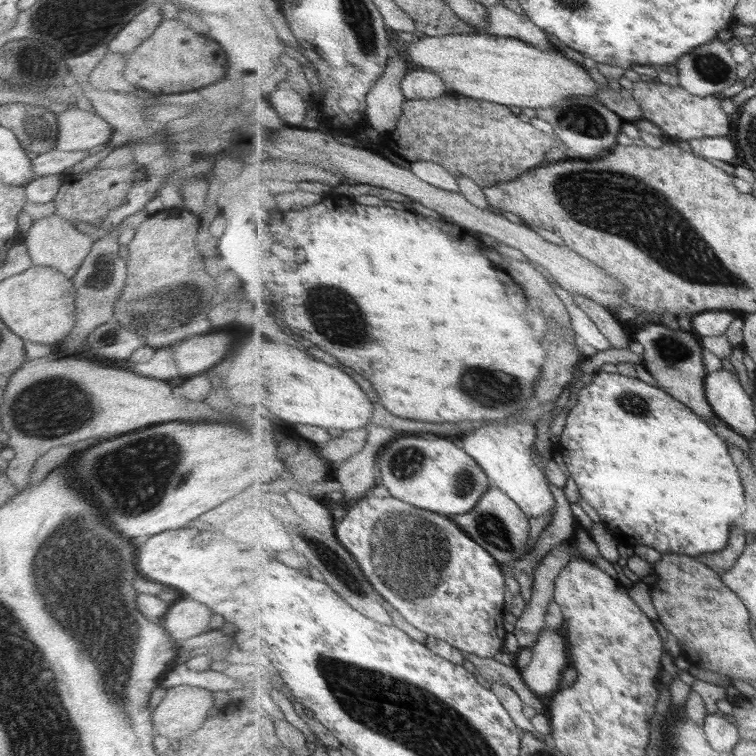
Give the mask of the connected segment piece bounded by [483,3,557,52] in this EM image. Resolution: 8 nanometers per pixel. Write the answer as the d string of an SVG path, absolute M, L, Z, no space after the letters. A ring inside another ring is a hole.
M503 3L492 6L490 10L490 24L483 32L496 35L497 37L512 37L524 39L546 52L557 50L556 44L550 39L550 35L543 28L540 28L531 17L518 14L510 10Z

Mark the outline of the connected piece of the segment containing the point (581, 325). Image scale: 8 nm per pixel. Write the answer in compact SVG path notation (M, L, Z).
M564 288L559 290L559 295L564 298L566 307L572 310L572 321L575 330L582 341L589 343L599 350L612 350L612 342L598 329L597 324L588 316L588 312L582 309L576 302L574 296Z

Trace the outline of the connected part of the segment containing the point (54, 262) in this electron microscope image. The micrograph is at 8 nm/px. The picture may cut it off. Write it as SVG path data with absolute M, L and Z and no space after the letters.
M55 213L43 219L34 220L24 240L33 265L59 270L70 280L80 269L94 243L95 240L91 236L80 232L71 221L64 220L62 216Z

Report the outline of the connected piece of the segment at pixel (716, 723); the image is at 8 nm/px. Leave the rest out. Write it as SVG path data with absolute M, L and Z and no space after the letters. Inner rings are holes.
M724 713L708 714L705 721L706 734L710 745L720 753L735 753L736 748L743 740L738 725L726 720Z

